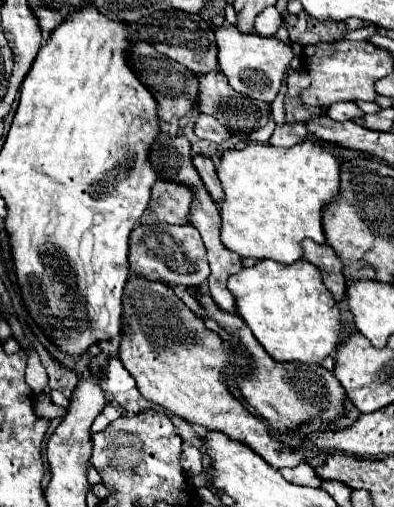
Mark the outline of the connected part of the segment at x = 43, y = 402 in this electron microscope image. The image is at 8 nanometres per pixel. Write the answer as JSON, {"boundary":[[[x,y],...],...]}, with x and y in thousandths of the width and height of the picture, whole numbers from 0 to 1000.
{"boundary":[[[107,775],[107,779],[91,779],[86,783],[86,811],[96,822],[112,822],[112,826],[137,826],[137,822],[157,822],[168,815],[162,803],[147,803],[127,791],[127,779],[122,775]]]}

